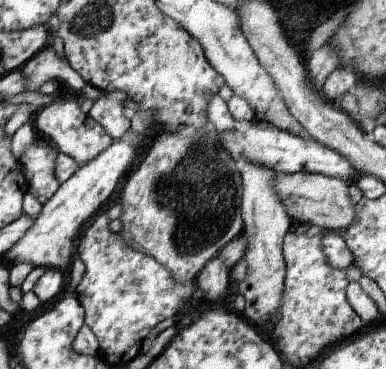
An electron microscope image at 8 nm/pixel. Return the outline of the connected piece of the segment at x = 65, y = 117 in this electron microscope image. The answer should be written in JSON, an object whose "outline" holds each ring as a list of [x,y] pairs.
{"outline":[[[63,97],[41,108],[33,117],[33,126],[50,136],[60,153],[67,154],[82,166],[103,153],[115,140],[105,131],[101,123],[96,122],[88,113],[80,109],[76,100]]]}

